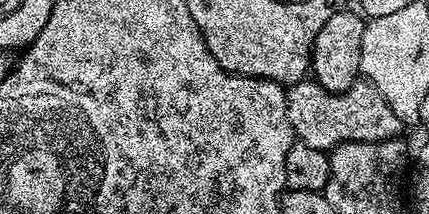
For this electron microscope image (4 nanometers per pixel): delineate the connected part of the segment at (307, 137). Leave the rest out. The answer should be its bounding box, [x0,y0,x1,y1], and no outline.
[287,79,403,151]

